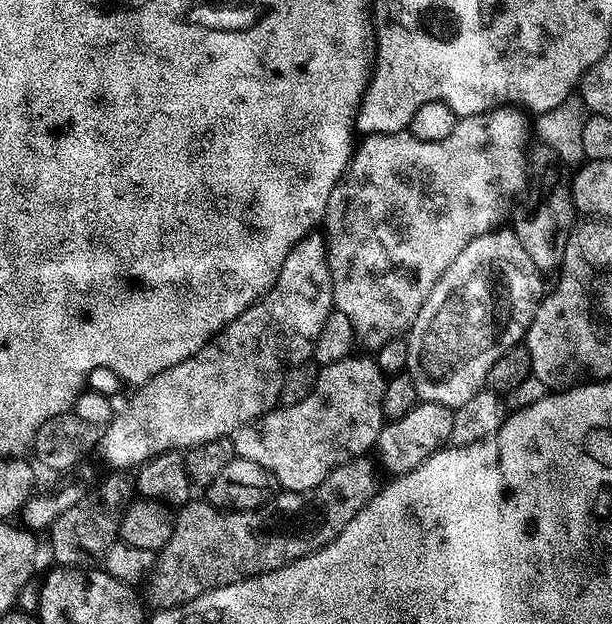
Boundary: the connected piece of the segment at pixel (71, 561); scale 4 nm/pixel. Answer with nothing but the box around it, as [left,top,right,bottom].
[48,474,135,568]

